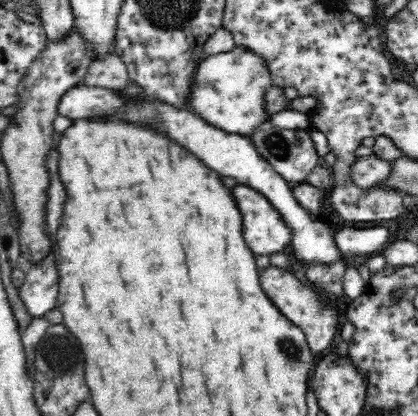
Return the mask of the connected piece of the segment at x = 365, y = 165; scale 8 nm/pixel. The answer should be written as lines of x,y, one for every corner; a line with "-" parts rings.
374,153
356,157
351,167
351,181
361,188
377,187
379,181
387,179
393,171
390,161
385,161

